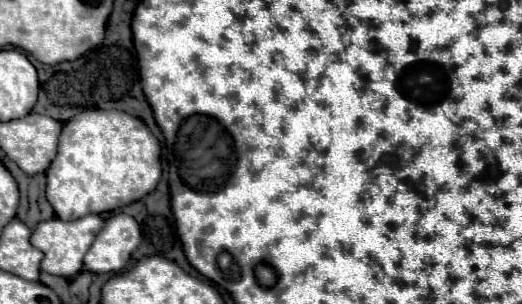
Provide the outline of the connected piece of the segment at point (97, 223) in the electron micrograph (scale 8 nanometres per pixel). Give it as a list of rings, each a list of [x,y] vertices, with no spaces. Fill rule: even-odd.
[[[87,215],[87,217],[81,217],[77,221],[61,221],[61,219],[49,219],[49,221],[43,221],[35,227],[33,235],[31,235],[31,243],[43,251],[43,261],[41,261],[41,269],[51,273],[51,275],[59,275],[59,277],[65,277],[65,279],[71,279],[75,277],[81,269],[83,269],[83,257],[85,253],[89,251],[93,239],[97,237],[97,233],[101,231],[103,227],[103,219],[99,215]]]

